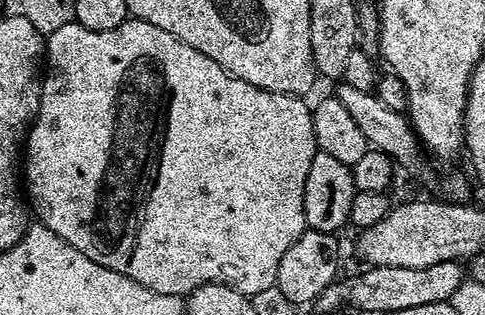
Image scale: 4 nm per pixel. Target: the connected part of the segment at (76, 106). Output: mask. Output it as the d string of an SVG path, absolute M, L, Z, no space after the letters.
M130 17L123 24L119 24L119 28L111 28L111 32L91 32L91 28L83 28L75 20L63 25L63 28L58 28L53 34L48 35L47 66L48 62L49 71L46 69L43 74L41 103L37 109L37 117L33 119L23 142L23 186L27 191L28 205L38 223L51 228L51 232L55 232L55 236L67 240L67 244L71 244L71 248L79 248L79 252L83 252L83 256L95 260L95 264L103 264L103 268L111 268L111 272L119 272L123 276L135 280L135 284L143 284L143 288L151 288L160 294L187 296L192 290L203 284L222 282L224 286L235 288L240 294L251 296L255 292L263 292L263 288L277 285L279 260L283 260L283 252L287 252L287 248L291 248L291 244L295 244L295 240L299 240L299 236L307 228L303 216L303 188L307 184L307 171L311 169L311 160L318 152L313 127L313 111L310 103L305 103L304 97L255 88L255 84L247 84L234 74L228 74L222 66L215 64L215 60L211 60L211 56L203 56L203 52L195 52L195 48L191 48L191 44L183 44L183 40L171 36L171 32L163 32L163 28L155 28L155 24L147 24L135 17Z

